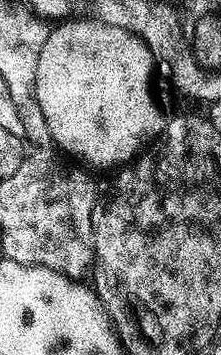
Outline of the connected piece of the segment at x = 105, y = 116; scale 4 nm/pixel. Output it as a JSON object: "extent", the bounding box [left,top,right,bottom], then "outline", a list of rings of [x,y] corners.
{"extent":[37,20,166,168],"outline":[[[102,20],[69,21],[62,21],[50,29],[47,44],[43,44],[43,52],[39,52],[37,99],[39,108],[43,108],[47,128],[53,137],[52,145],[70,159],[89,168],[92,168],[91,166],[117,168],[122,164],[128,164],[142,153],[143,147],[150,139],[165,128],[166,119],[161,118],[157,98],[153,95],[153,74],[155,75],[153,54],[145,41],[129,30],[110,26],[108,22]]]}

